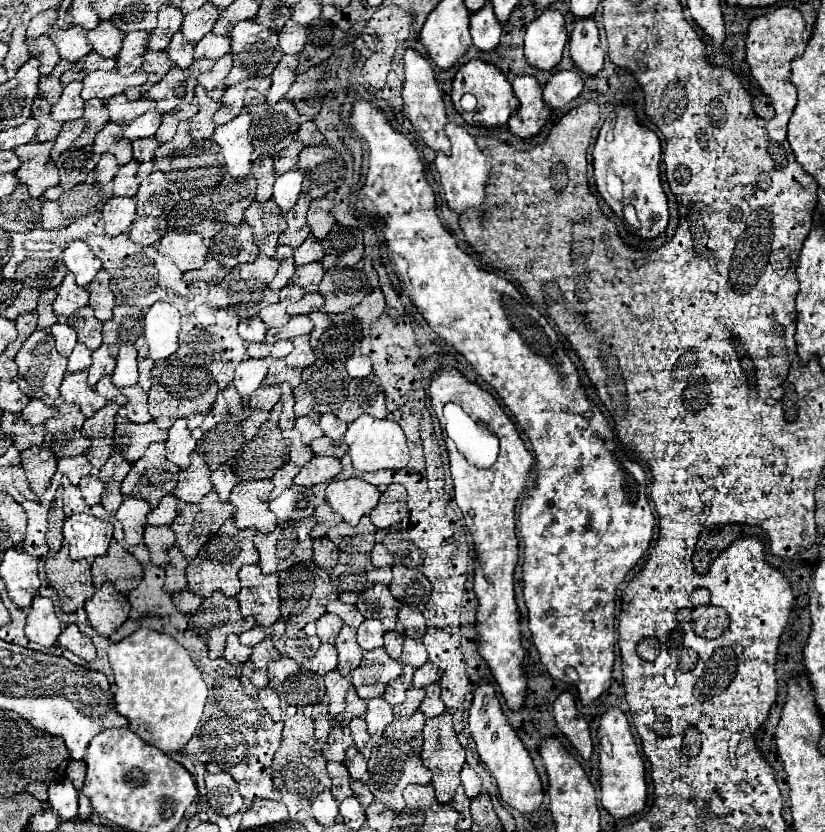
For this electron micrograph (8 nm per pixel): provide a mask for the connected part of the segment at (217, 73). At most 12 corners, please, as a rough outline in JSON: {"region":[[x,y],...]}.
{"region":[[223,55],[197,83],[207,97],[219,99],[223,79],[233,65],[231,55]]}

